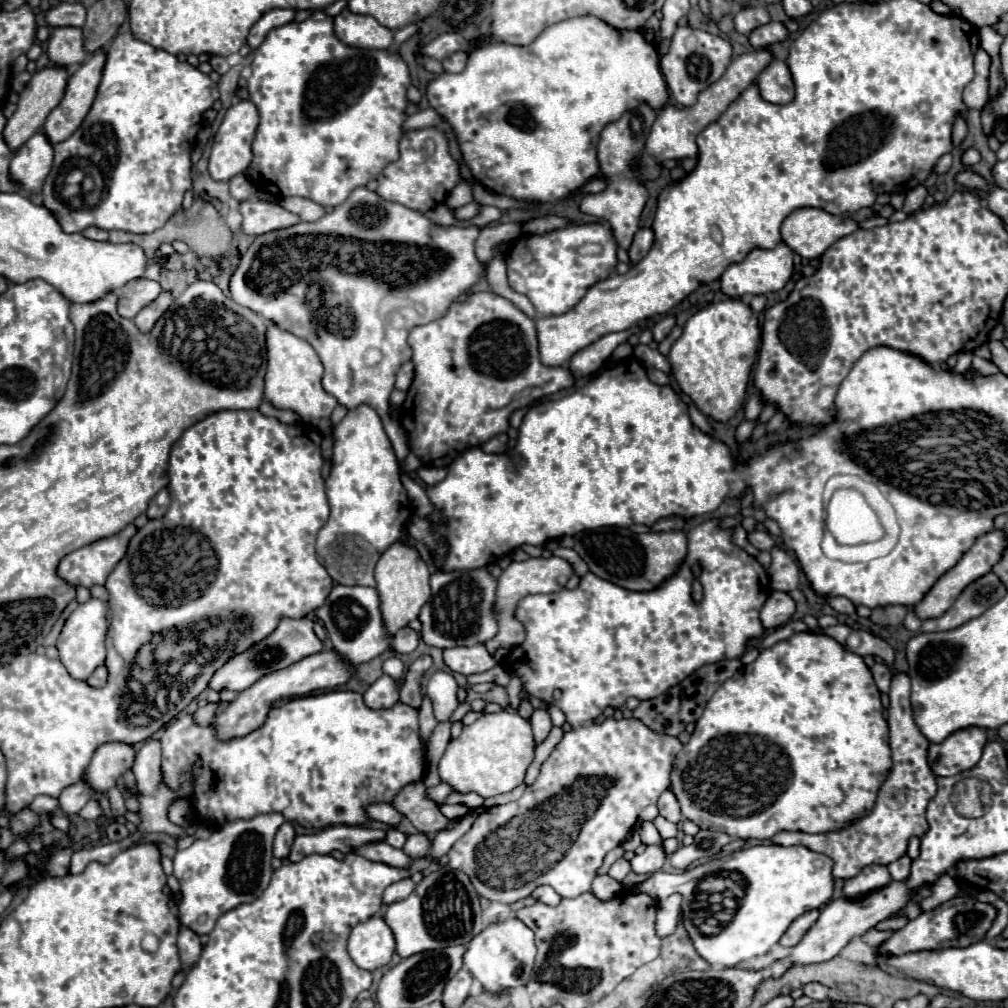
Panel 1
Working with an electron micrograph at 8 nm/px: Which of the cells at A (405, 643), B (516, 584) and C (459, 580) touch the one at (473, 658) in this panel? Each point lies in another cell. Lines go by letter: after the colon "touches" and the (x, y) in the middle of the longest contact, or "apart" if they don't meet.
A: apart
B: touches (487, 651)
C: touches (464, 646)

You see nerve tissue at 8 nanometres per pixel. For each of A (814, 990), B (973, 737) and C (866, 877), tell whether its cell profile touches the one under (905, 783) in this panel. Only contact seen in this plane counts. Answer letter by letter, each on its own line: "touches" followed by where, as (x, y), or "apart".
A: apart
B: touches (928, 763)
C: touches (863, 868)

